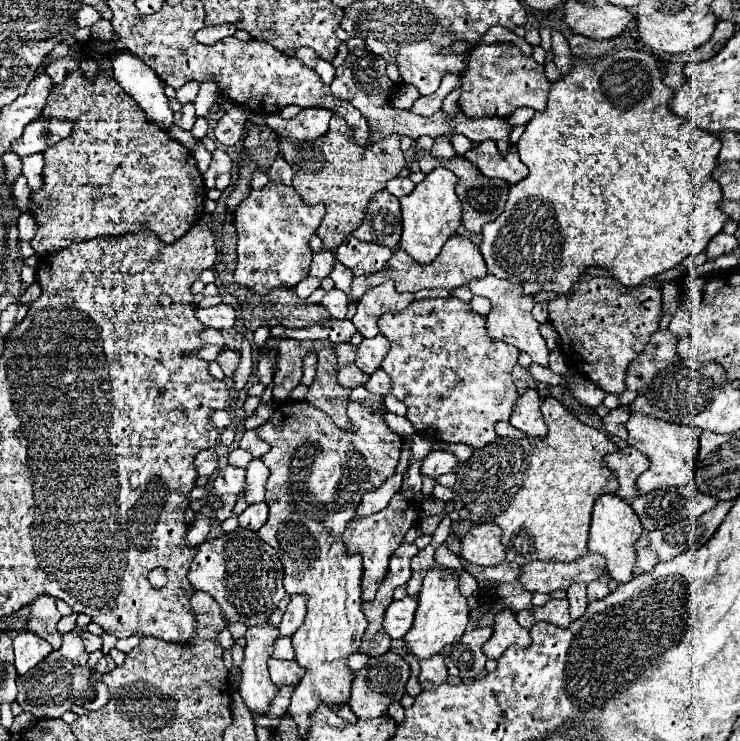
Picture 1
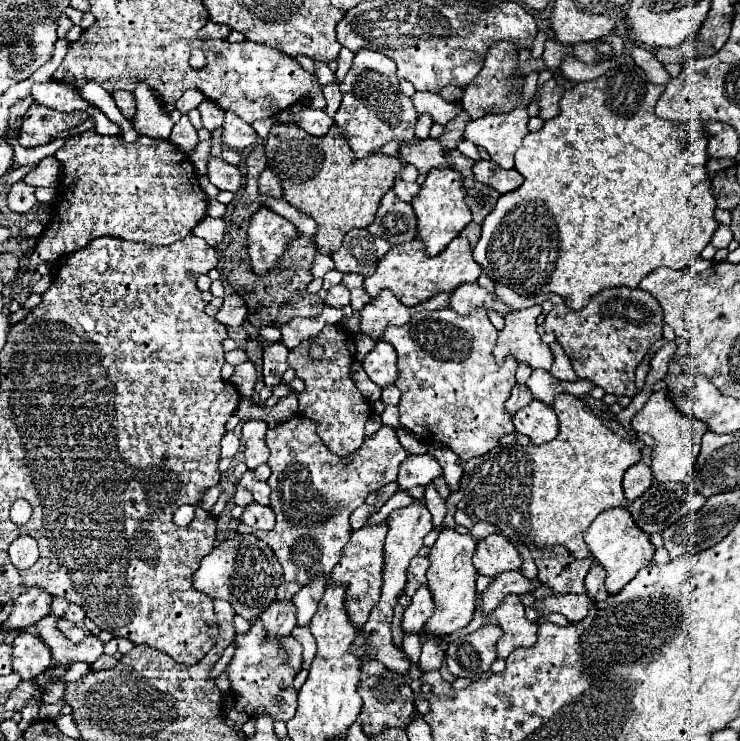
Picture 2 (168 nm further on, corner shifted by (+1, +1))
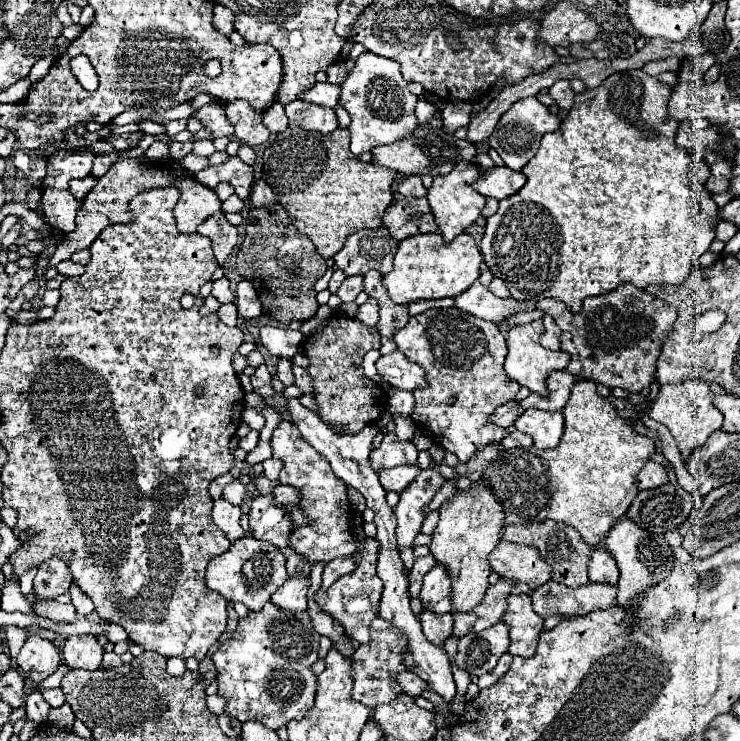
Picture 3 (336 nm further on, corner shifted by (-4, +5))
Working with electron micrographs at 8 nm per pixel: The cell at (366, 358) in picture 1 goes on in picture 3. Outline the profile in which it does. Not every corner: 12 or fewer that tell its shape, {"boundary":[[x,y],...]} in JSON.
{"boundary":[[401,351],[379,357],[377,371],[397,389],[425,385],[425,371]]}

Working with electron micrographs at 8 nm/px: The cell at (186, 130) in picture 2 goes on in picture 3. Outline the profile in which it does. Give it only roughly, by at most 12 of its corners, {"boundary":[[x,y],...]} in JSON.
{"boundary":[[209,139],[193,141],[191,153],[209,157],[215,147]]}

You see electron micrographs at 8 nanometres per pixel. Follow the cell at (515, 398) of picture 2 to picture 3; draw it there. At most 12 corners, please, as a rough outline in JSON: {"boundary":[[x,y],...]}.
{"boundary":[[519,401],[501,405],[493,423],[511,427],[521,413]]}

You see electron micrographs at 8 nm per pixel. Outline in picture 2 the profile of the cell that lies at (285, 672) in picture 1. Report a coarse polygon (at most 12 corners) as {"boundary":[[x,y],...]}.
{"boundary":[[260,619],[236,633],[226,667],[236,707],[294,717],[302,645],[268,641]]}

